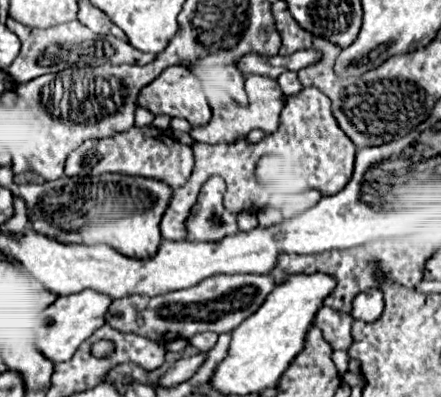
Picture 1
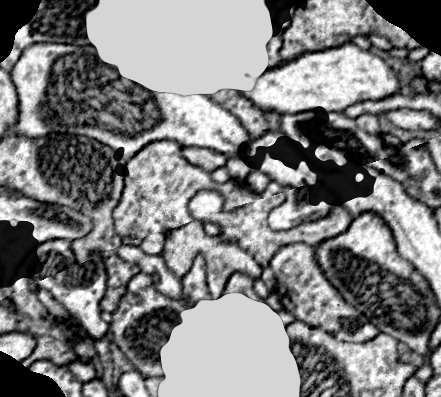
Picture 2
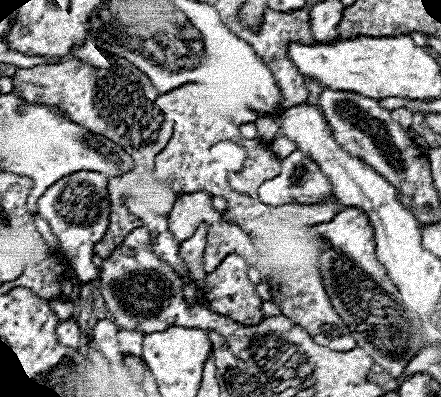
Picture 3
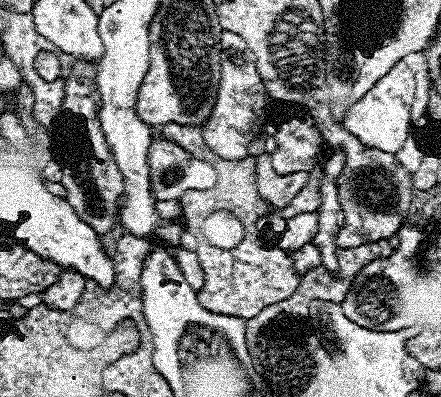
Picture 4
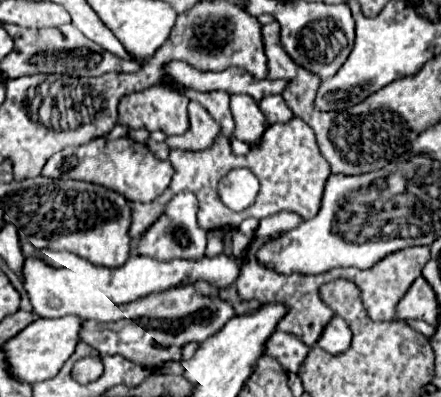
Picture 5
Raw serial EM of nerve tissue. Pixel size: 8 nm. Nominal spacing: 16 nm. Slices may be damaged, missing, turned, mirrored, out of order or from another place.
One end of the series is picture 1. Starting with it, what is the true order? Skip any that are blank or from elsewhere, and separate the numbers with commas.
1, 2, 3, 4, 5

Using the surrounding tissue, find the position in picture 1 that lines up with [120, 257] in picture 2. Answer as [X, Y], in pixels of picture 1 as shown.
[303, 50]

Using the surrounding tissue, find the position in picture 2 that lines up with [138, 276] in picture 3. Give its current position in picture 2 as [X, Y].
[149, 320]

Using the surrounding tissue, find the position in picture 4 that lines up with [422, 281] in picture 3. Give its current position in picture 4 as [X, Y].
[124, 22]

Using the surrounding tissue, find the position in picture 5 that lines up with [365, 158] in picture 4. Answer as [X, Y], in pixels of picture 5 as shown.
[179, 42]

